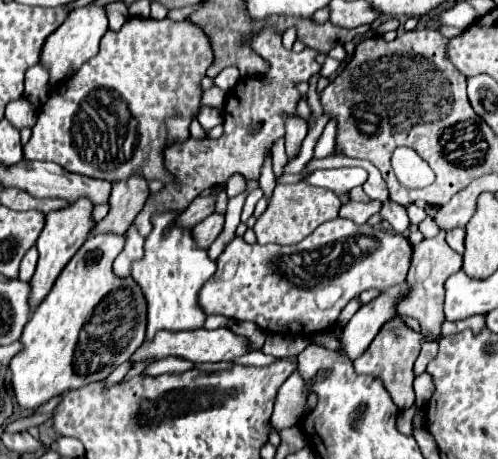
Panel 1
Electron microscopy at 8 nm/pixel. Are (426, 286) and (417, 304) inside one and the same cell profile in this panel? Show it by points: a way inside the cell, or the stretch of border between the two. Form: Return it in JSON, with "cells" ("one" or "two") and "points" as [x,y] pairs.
{"cells":"one","points":[[429,295]]}

